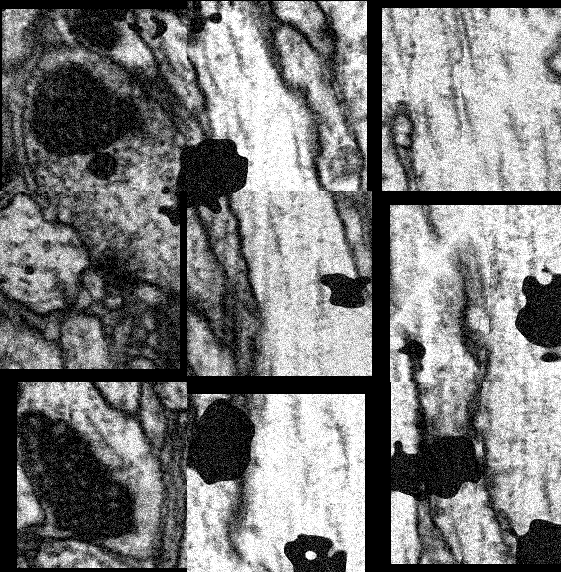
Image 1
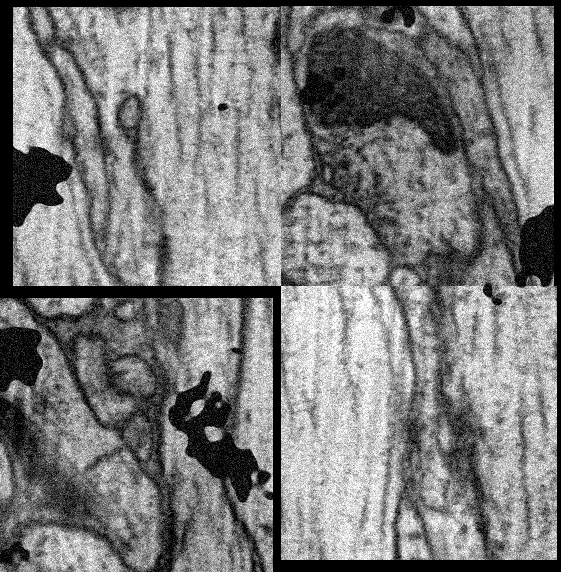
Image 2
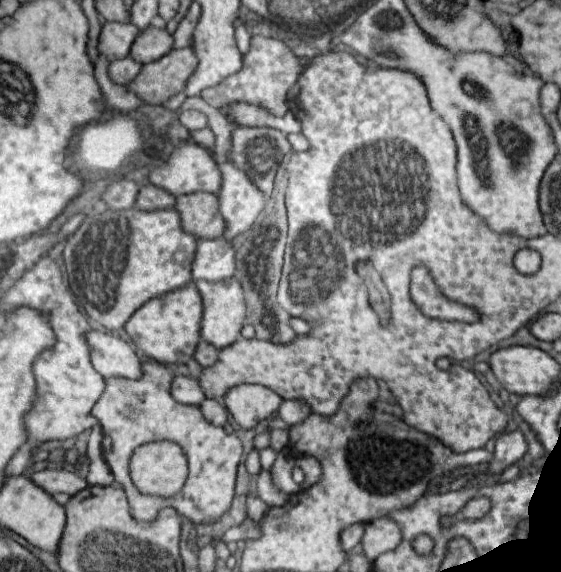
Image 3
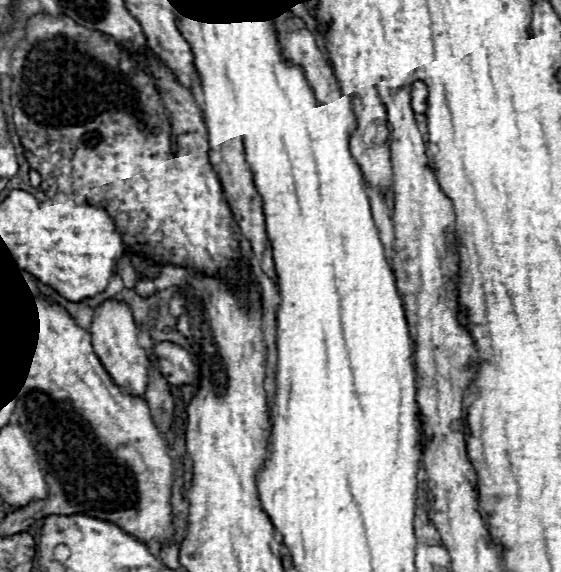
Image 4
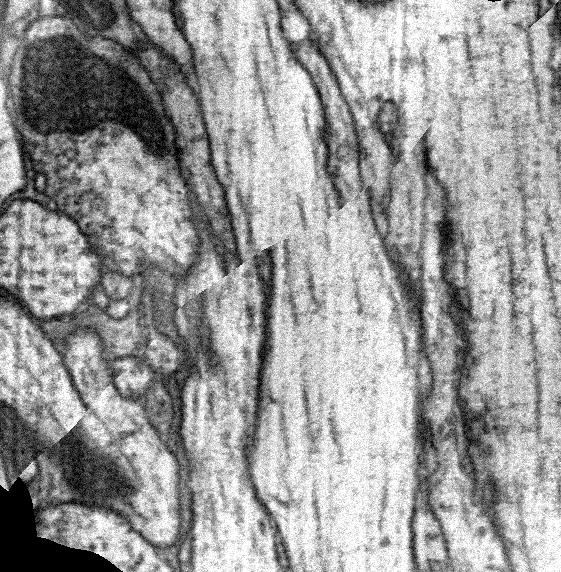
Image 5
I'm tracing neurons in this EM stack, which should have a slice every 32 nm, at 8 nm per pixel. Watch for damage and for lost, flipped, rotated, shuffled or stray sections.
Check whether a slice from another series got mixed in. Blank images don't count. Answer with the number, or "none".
3

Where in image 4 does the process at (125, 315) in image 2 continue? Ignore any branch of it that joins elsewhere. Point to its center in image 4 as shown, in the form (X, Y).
(146, 288)

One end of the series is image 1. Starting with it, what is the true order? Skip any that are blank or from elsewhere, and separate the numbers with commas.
1, 4, 5, 2

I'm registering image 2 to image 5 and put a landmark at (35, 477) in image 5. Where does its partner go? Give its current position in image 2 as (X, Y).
(14, 501)

